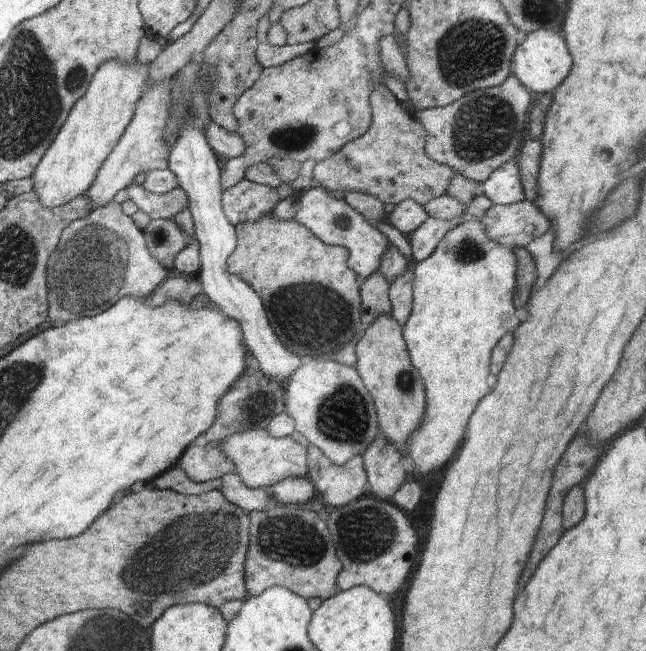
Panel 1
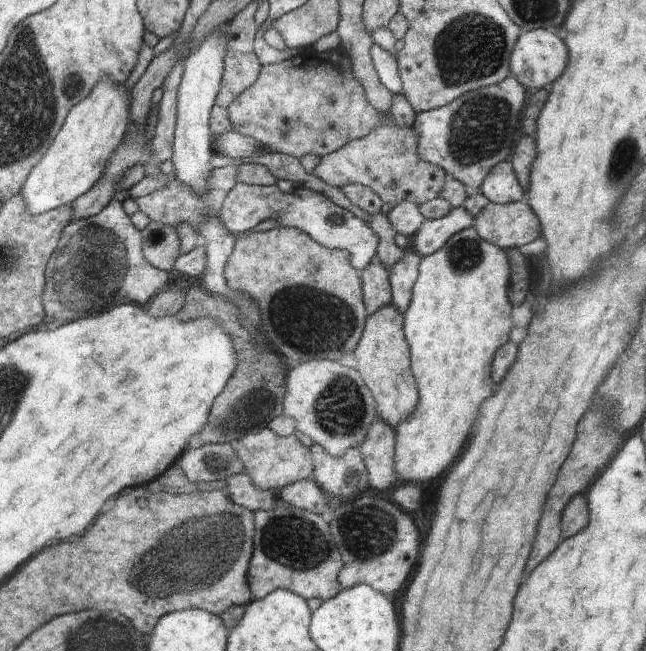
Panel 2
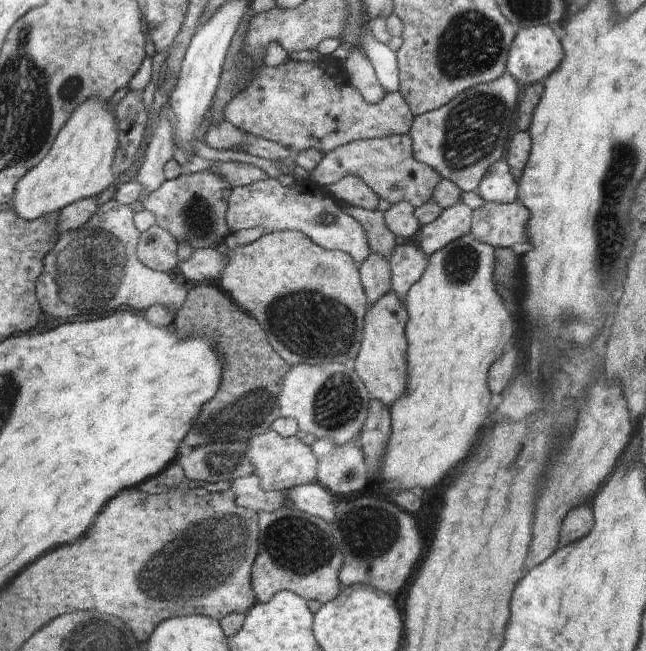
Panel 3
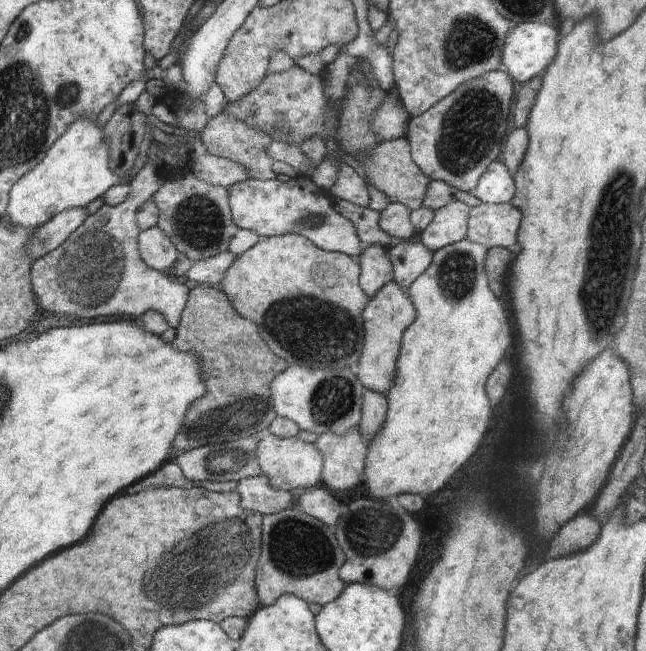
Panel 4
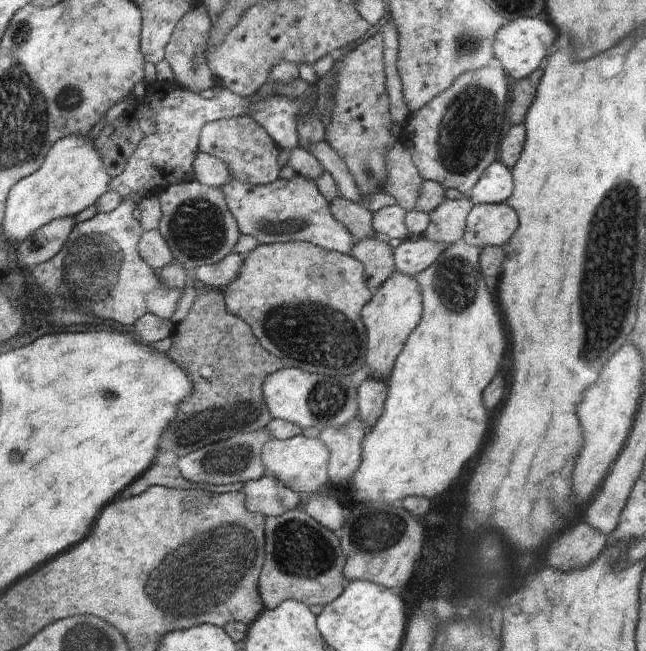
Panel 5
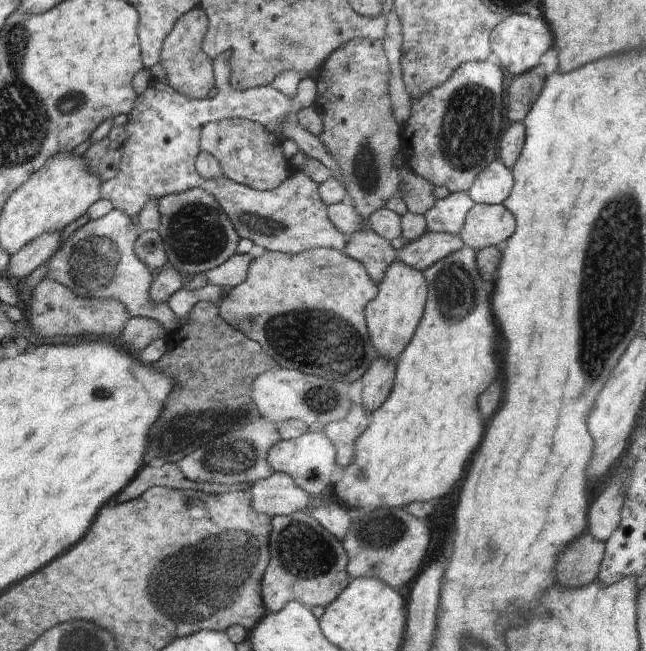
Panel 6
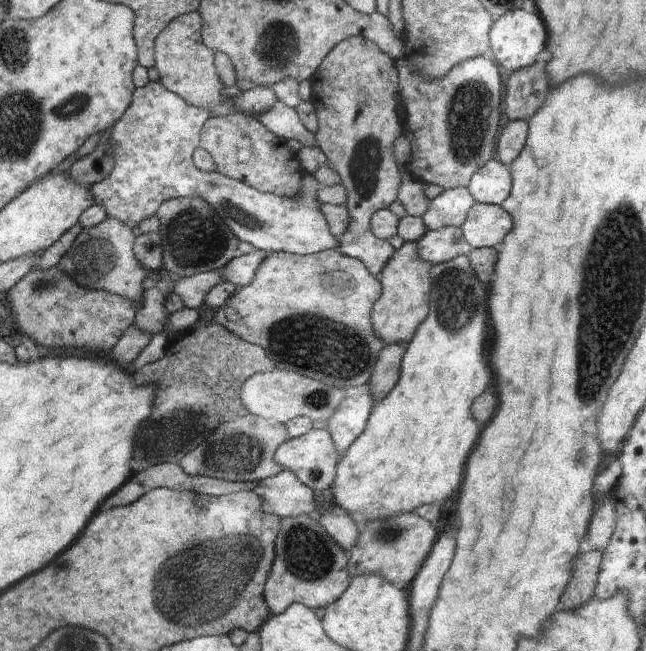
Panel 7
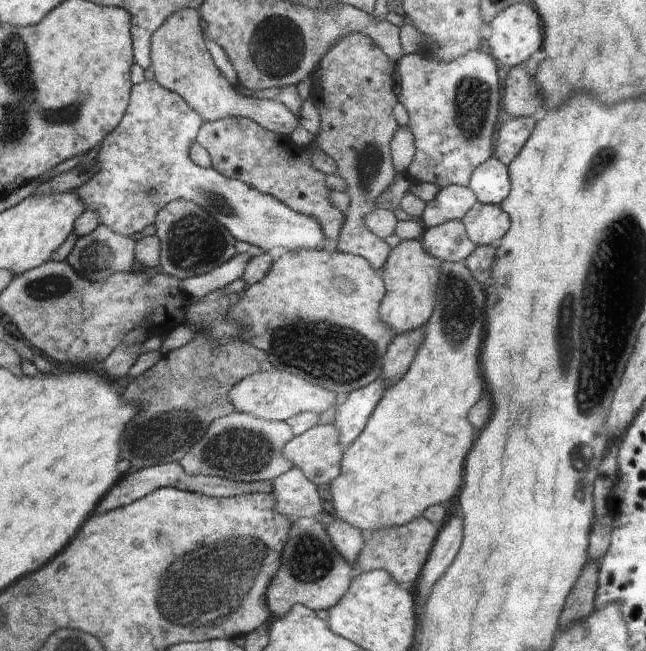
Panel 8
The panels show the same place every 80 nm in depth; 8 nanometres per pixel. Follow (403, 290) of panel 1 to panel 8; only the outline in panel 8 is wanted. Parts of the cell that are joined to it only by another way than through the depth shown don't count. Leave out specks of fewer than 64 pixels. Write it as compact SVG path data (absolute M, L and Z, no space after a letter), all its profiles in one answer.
M449 220L433 227L425 228L420 238L425 251L441 261L464 262L477 247L467 235L461 220Z

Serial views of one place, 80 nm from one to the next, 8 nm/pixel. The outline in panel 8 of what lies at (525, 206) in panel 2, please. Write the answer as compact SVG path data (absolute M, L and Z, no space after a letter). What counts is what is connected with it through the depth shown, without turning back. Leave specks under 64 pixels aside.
M476 203L462 218L467 235L475 245L490 245L510 228L509 213L500 205Z

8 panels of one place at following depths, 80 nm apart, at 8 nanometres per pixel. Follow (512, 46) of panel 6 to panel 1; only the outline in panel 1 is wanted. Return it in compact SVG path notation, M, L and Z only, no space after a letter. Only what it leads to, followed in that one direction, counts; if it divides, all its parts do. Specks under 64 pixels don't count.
M538 29L524 34L522 41L517 46L516 54L513 56L513 75L518 77L526 88L535 92L537 96L556 91L556 88L566 80L570 68L572 68L572 54L564 40L548 29Z

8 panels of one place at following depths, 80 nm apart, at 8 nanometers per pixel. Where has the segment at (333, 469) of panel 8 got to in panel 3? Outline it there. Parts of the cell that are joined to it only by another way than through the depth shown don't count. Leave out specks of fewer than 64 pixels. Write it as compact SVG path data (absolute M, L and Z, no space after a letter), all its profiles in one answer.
M276 431L263 432L252 440L243 443L246 446L246 456L255 466L254 474L261 480L265 491L283 491L314 483L318 480L318 458L310 445L305 445L298 437L283 437Z

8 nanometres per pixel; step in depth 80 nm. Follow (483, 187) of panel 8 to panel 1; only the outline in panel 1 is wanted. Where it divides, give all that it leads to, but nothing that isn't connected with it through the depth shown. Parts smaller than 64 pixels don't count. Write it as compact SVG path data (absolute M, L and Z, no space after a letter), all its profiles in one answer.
M516 159L509 160L508 163L504 163L501 167L498 167L482 183L482 186L484 187L483 194L494 205L509 205L525 199Z

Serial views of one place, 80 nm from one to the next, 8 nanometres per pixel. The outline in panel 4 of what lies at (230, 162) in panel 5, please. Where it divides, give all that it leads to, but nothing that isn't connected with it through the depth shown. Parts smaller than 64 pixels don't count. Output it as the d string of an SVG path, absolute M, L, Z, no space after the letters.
M221 112L213 116L201 131L200 144L201 146L204 145L211 155L224 157L241 164L246 169L250 179L261 181L276 179L277 174L272 169L274 160L269 155L269 146L274 140L272 136L262 129L250 126L243 120L231 116L228 112Z

